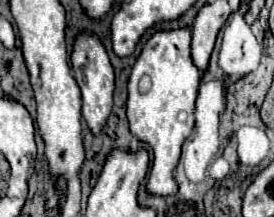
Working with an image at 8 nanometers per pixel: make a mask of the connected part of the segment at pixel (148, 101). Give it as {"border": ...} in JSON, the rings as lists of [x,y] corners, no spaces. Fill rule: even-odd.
{"border":[[[177,28],[177,30],[159,30],[155,32],[147,44],[143,46],[131,76],[129,76],[129,100],[127,100],[127,118],[129,118],[129,126],[131,132],[147,142],[153,148],[153,168],[151,168],[151,176],[149,176],[149,184],[147,190],[151,194],[159,194],[159,196],[169,196],[177,192],[175,180],[173,180],[173,168],[179,162],[179,154],[181,154],[181,146],[183,142],[189,138],[193,126],[195,126],[195,100],[197,100],[197,90],[199,90],[199,82],[201,82],[201,70],[195,66],[193,58],[191,58],[191,28]],[[147,74],[151,78],[151,88],[147,92],[139,90],[139,80],[141,76]]]}

